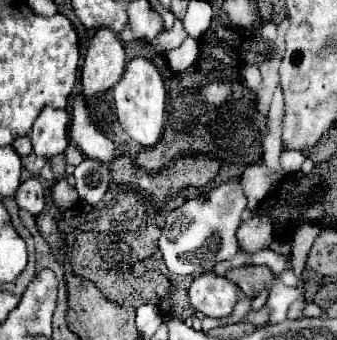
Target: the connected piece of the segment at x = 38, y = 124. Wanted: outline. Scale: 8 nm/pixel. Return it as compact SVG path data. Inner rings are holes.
M45 107L37 121L33 123L31 131L31 143L33 143L33 153L39 157L51 157L59 155L65 151L69 145L69 115L65 109L55 109L55 107Z

